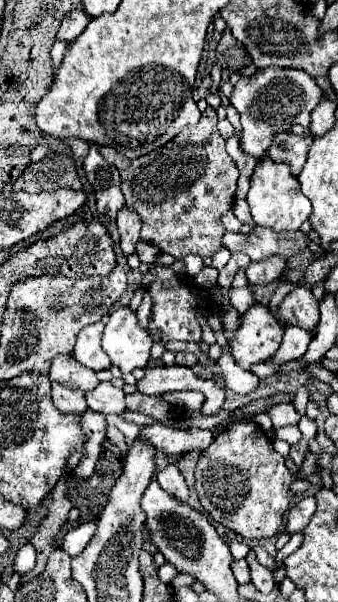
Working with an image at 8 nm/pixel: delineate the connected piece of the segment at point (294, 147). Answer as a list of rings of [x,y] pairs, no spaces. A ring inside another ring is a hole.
[[[284,132],[284,134],[278,134],[272,142],[272,146],[268,148],[268,156],[276,162],[286,162],[290,164],[290,170],[294,176],[300,174],[304,162],[306,162],[306,156],[308,156],[308,150],[310,150],[310,144],[312,144],[312,138],[304,138],[304,136],[296,136],[292,132]]]

